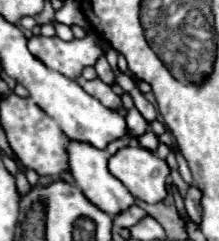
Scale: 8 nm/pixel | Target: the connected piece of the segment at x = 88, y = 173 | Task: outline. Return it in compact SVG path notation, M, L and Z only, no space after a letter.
M70 141L68 153L70 153L70 173L72 173L78 189L82 189L84 197L92 205L98 205L98 209L102 209L108 215L124 213L128 207L134 205L134 197L130 195L130 191L108 171L108 155L104 151L92 147L88 143Z

